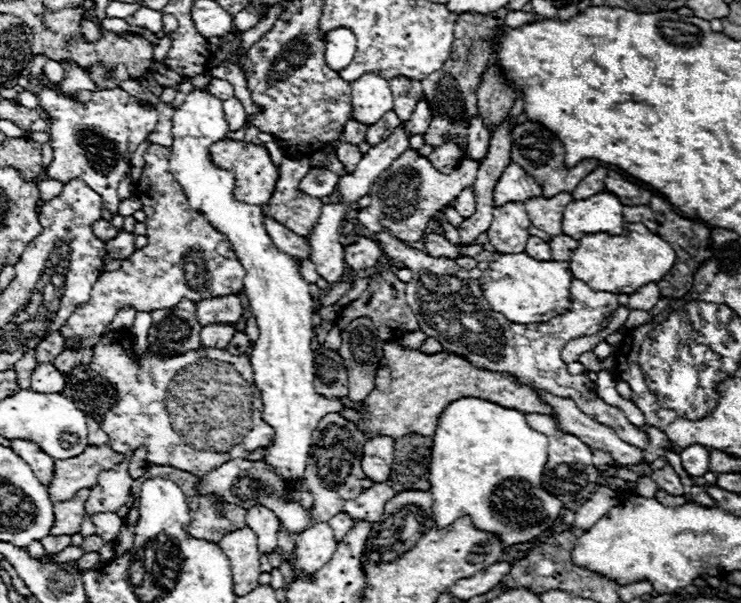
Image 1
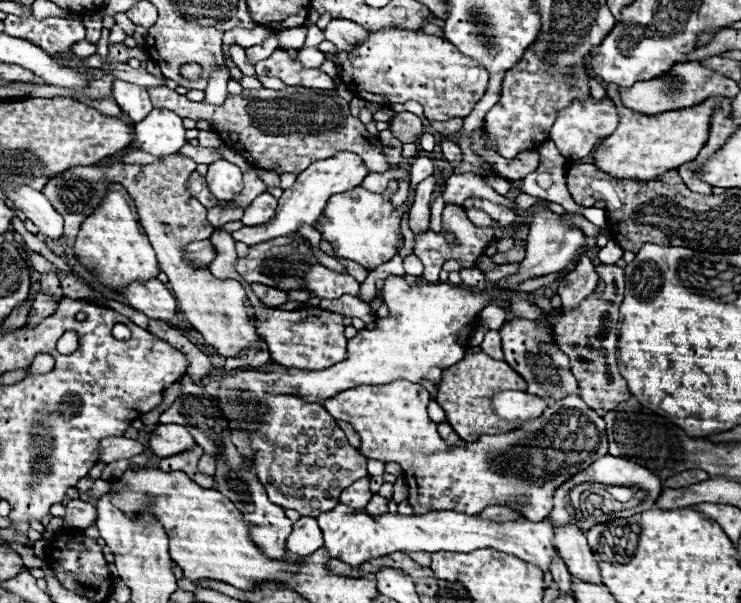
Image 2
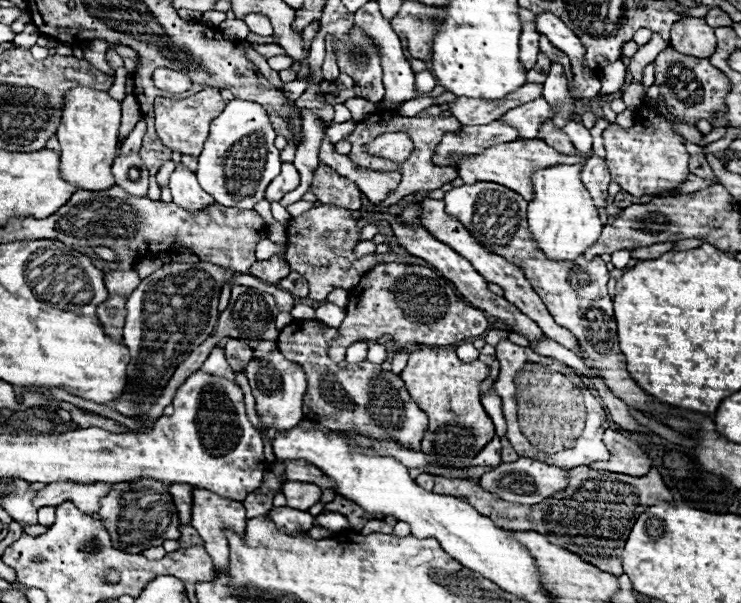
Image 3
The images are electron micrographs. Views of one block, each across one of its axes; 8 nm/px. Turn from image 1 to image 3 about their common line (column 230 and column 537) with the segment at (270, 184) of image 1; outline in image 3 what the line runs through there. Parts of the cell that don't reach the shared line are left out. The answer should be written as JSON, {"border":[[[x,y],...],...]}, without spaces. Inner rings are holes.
{"border":[[[514,140],[506,144],[496,144],[484,150],[484,154],[474,156],[474,158],[464,158],[458,164],[458,176],[464,180],[464,184],[474,184],[474,182],[496,182],[502,184],[514,192],[518,192],[524,200],[532,200],[534,196],[534,184],[532,184],[532,174],[550,168],[554,164],[580,164],[586,160],[588,154],[584,152],[574,152],[574,154],[560,154],[556,148],[550,148],[542,140]]]}

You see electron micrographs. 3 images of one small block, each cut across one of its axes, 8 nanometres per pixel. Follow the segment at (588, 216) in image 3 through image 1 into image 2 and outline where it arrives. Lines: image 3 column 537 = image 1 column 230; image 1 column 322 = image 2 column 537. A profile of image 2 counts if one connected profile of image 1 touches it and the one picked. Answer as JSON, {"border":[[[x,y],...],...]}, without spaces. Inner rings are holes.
{"border":[[[504,390],[496,394],[492,398],[492,406],[494,406],[494,412],[498,412],[498,416],[502,416],[504,420],[512,420],[512,422],[518,420],[516,426],[522,426],[530,418],[538,418],[548,408],[546,400],[534,394],[512,392],[512,390]]]}

